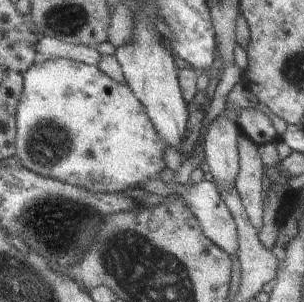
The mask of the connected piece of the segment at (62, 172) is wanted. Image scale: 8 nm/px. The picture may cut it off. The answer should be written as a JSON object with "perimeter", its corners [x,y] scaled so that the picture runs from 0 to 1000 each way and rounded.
{"perimeter":[[[224,195],[128,199],[82,248],[56,407],[56,530],[118,576],[309,636],[454,626],[487,593],[526,596],[553,477],[513,434],[484,361],[414,272],[388,275],[326,222]]]}

